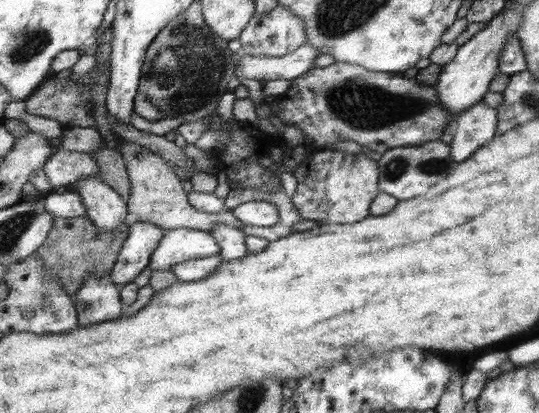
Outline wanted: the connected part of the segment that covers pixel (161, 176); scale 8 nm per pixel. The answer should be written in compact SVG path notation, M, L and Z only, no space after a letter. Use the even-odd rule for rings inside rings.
M122 141L118 146L118 152L126 162L127 176L131 182L131 192L126 199L128 214L125 223L128 225L134 222L150 222L163 230L188 228L206 230L211 233L211 229L216 224L226 224L241 231L242 223L231 210L225 208L218 213L204 213L196 210L187 201L187 194L182 190L180 178L167 162L151 150L138 144Z

